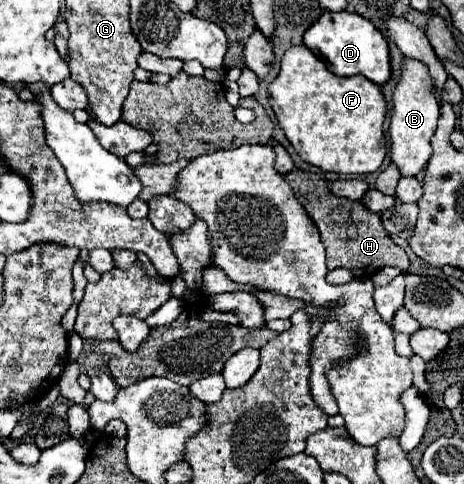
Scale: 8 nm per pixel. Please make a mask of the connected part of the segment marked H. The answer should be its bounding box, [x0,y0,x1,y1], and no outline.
[285,168,409,280]

